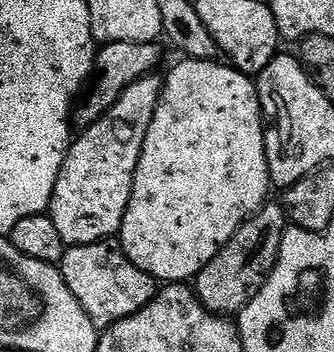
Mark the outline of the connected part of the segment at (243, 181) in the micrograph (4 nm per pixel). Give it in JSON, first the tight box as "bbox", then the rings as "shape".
{"bbox":[118,57,273,284],"shape":[[[187,57],[179,60],[181,63],[162,79],[158,109],[154,109],[154,121],[150,121],[150,129],[146,133],[144,152],[140,155],[138,169],[134,177],[134,185],[130,193],[130,205],[124,214],[124,224],[120,226],[118,246],[139,271],[144,271],[161,284],[188,283],[195,280],[197,273],[226,246],[234,237],[234,233],[245,223],[250,216],[256,214],[269,198],[268,187],[273,186],[272,178],[268,172],[266,161],[266,145],[264,144],[264,113],[260,109],[260,95],[256,91],[253,76],[244,75],[235,67],[224,61],[211,59],[190,59]]]}

